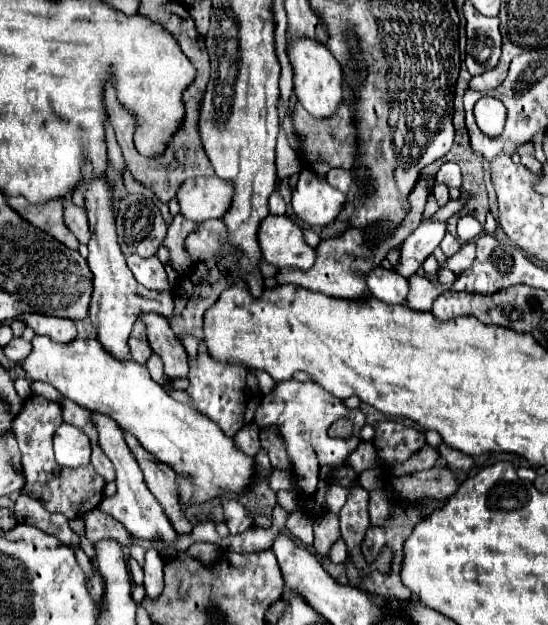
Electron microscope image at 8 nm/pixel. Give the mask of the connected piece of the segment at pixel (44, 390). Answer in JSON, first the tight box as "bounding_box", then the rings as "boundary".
{"bounding_box":[31,382,63,402],"boundary":[[[31,382],[31,390],[39,396],[45,396],[47,400],[57,400],[57,402],[63,400],[63,396],[51,384],[45,384],[45,382]]]}

